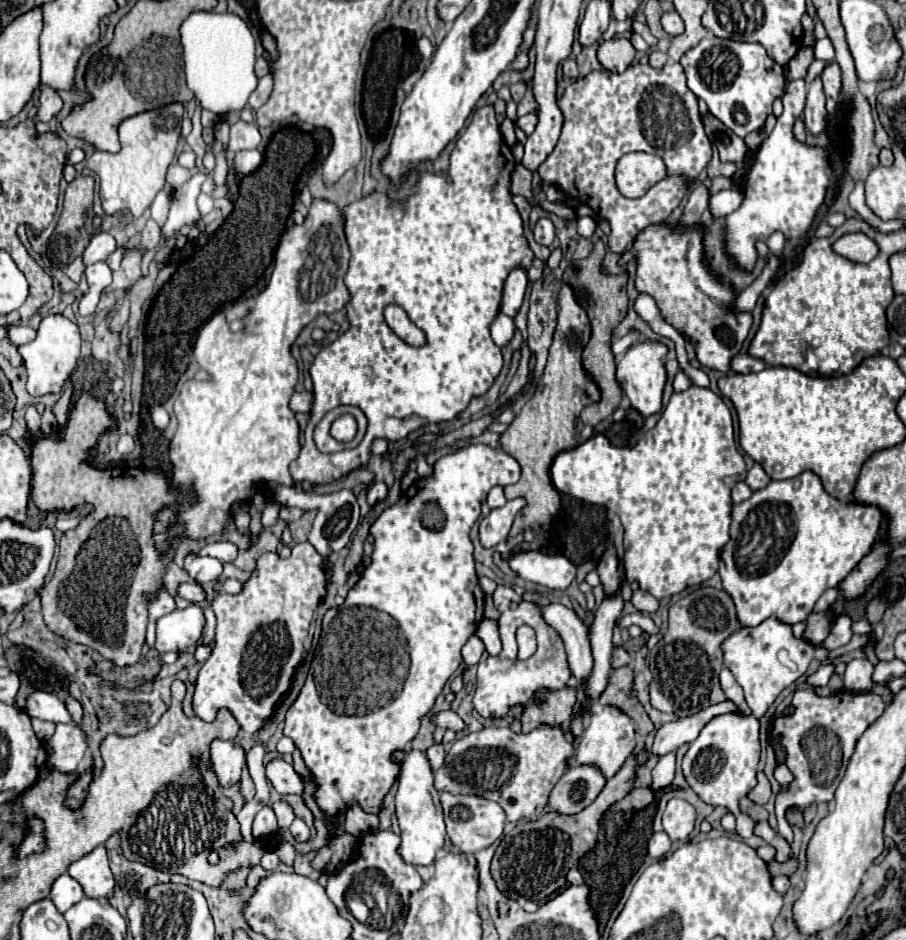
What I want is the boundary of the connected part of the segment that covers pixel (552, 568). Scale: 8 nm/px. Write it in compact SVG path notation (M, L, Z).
M520 553L510 559L510 569L524 581L558 591L566 591L576 577L576 565L562 555Z

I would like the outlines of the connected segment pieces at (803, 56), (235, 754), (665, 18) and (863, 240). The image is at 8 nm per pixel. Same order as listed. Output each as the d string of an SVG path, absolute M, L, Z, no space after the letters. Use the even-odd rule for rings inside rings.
M814 43L804 47L802 51L798 51L798 55L794 55L788 63L788 79L800 79L806 77L810 63L814 61Z
M216 739L210 747L210 759L222 787L230 787L240 781L240 773L246 765L246 755L240 745L234 741Z
M670 11L670 13L664 13L662 15L662 25L664 25L664 31L672 37L676 35L682 35L684 31L684 23L682 23L682 17L676 13L676 11Z
M848 233L848 235L842 235L834 245L832 249L850 259L850 261L856 261L856 263L870 263L870 259L876 257L878 253L878 245L874 243L874 239L870 239L868 235L864 233Z

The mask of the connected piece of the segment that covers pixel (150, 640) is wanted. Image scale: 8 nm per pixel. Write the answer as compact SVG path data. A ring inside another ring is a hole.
M166 587L158 589L158 593L148 601L148 633L146 633L146 643L148 647L154 647L154 631L156 631L156 621L174 611L176 609L176 601L174 597L166 591Z

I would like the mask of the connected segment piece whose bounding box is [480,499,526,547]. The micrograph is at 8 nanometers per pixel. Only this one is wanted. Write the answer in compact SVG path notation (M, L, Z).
M512 499L500 509L492 509L488 517L480 521L480 541L484 547L494 547L502 543L512 527L516 513L526 505L524 499Z

